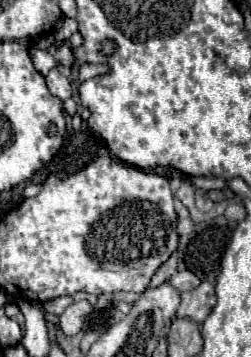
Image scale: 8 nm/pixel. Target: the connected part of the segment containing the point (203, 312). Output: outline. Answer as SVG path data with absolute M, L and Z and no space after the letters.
M202 282L198 288L182 292L182 304L176 316L202 324L204 316L208 316L208 312L212 310L212 304L216 304L215 287L210 282Z

